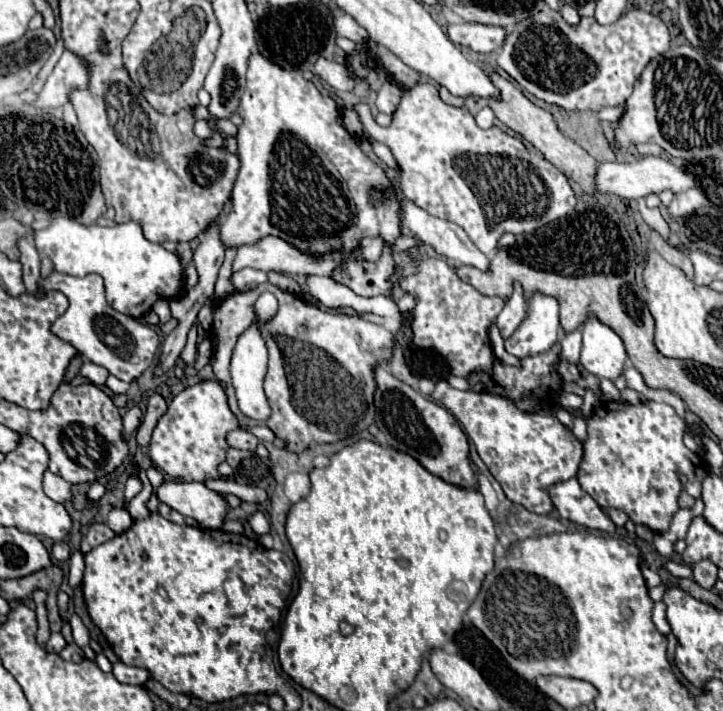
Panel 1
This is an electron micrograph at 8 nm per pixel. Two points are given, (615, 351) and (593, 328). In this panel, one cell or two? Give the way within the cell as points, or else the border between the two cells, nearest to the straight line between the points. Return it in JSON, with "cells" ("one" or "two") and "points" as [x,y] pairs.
{"cells":"one","points":[[605,340]]}

